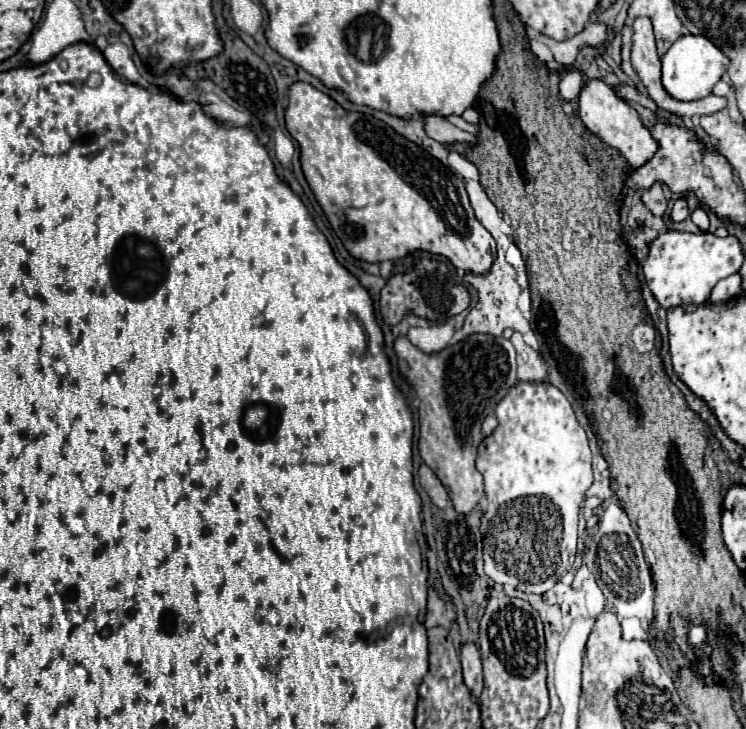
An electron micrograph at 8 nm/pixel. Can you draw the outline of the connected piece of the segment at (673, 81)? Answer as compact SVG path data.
M685 34L685 36L677 38L671 44L671 48L665 52L661 62L663 62L663 72L661 72L663 88L675 100L701 100L701 98L709 96L713 86L719 82L719 78L723 76L723 72L729 66L729 58L725 56L725 52L719 50L703 34L697 34L697 36Z

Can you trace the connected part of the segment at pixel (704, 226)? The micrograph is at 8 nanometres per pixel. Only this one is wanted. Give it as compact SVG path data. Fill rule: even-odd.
M698 206L692 213L691 213L692 220L694 223L702 230L707 231L709 228L709 217L707 211L702 208L702 206Z

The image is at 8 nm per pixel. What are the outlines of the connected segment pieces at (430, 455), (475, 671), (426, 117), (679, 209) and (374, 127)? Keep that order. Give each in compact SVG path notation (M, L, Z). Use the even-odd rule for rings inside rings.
M471 334L465 340L447 346L441 352L425 354L405 336L395 338L399 374L417 392L419 404L419 454L423 462L439 476L453 506L469 514L483 498L483 476L475 468L477 446L483 440L481 424L495 404L517 382L517 364L513 344L489 334Z
M465 642L461 646L461 666L463 666L463 680L469 686L471 694L479 698L483 690L483 672L481 672L481 654L473 642Z
M421 114L423 126L427 136L431 136L433 140L441 142L441 144L449 144L449 142L475 142L475 136L469 132L459 130L457 126L453 126L451 122L447 122L443 116L437 114Z
M679 198L672 209L671 220L673 222L681 222L687 217L688 206L684 198Z
M295 82L289 88L285 124L289 134L301 146L301 166L315 200L323 208L331 228L351 256L379 264L385 260L399 262L411 252L425 250L445 256L457 270L473 274L487 274L491 270L491 264L497 256L495 240L475 218L463 178L451 172L415 142L403 138L377 118L341 108L331 96L319 92L307 82Z

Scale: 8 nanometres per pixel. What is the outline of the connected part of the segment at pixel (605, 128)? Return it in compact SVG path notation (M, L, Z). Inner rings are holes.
M589 80L585 88L581 90L579 118L593 134L597 134L611 148L615 148L629 162L633 170L643 166L657 152L657 142L651 136L651 132L643 126L643 122L639 120L639 114L635 112L635 108L631 108L623 98L619 98L613 92L613 88L609 88L603 80Z

